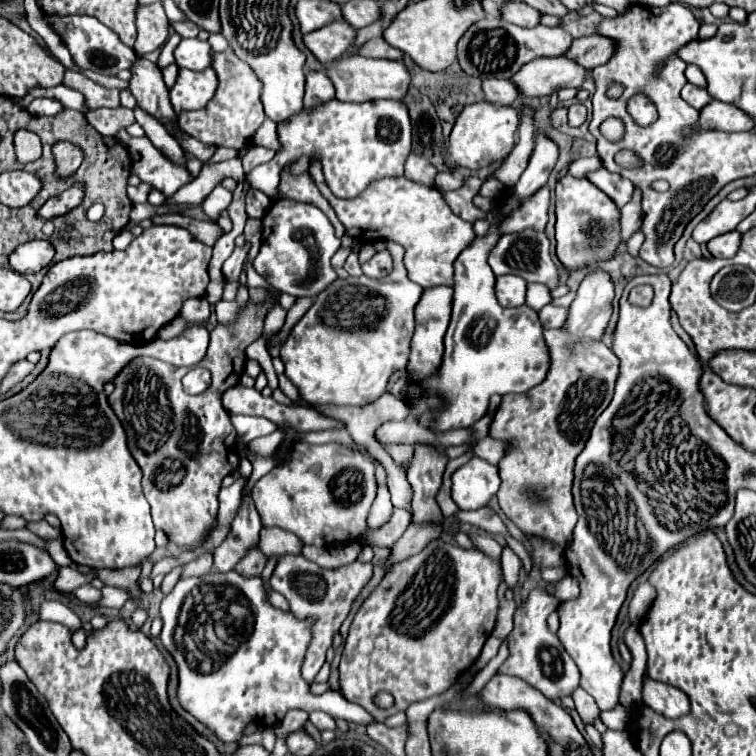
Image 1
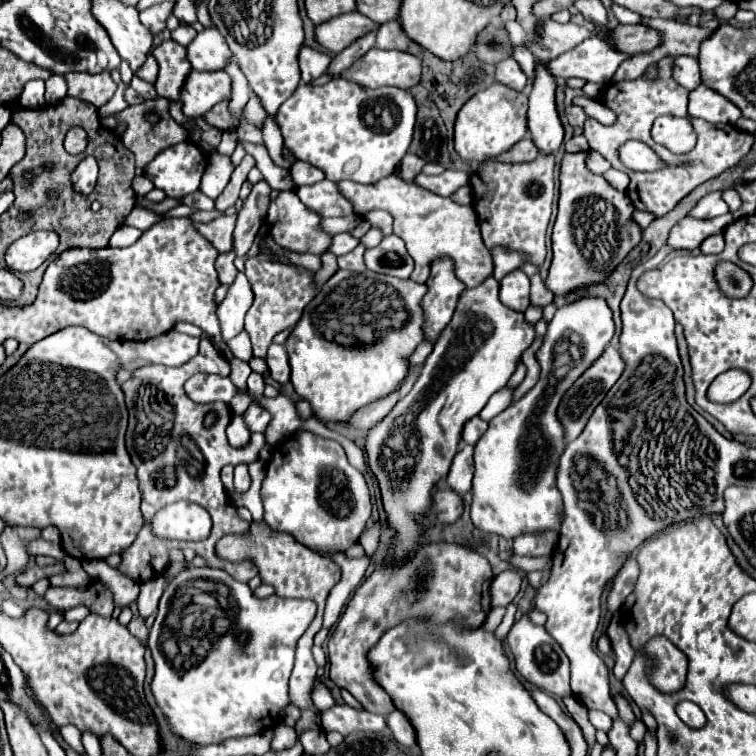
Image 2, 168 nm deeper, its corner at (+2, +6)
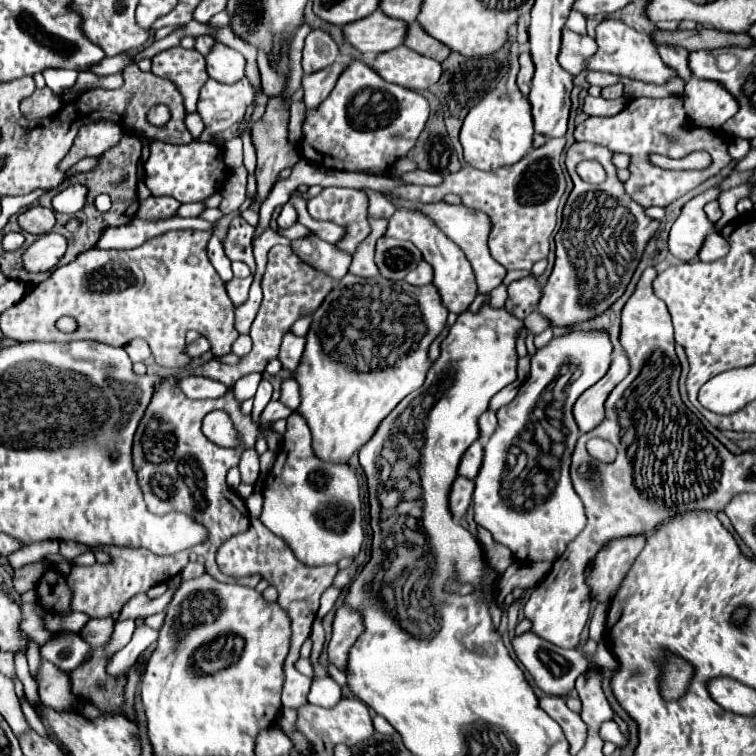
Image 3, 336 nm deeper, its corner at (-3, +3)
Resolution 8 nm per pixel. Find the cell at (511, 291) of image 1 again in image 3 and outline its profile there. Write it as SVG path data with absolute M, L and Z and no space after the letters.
M527 275L519 281L513 281L507 287L507 293L509 297L505 301L505 309L517 319L525 319L529 313L535 311L541 299L541 283L533 275Z

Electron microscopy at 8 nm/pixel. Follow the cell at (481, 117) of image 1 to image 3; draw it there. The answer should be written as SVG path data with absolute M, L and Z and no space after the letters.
M511 39L511 55L509 65L511 71L501 79L501 83L485 95L465 117L459 141L463 145L463 159L467 165L479 171L495 171L505 165L513 165L527 155L533 141L533 117L531 117L531 103L519 91L515 77L519 71L517 63L517 41Z

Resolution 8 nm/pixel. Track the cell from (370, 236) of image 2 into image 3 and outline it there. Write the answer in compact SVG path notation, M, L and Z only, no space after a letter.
M397 207L395 213L389 219L389 227L387 227L387 235L395 237L395 239L405 239L415 243L425 261L435 269L435 279L433 283L437 285L441 299L445 303L445 307L451 313L463 313L467 311L467 307L473 303L475 295L477 295L477 283L475 283L475 273L471 269L471 263L467 261L467 257L463 255L463 251L447 237L443 235L443 231L435 225L435 221L431 217L427 217L425 213L417 211L417 209L405 209L405 207Z

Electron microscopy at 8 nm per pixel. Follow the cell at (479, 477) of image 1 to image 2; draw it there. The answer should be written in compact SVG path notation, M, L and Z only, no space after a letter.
M464 446L452 460L446 482L454 492L466 494L472 490L472 478L474 478L474 446Z

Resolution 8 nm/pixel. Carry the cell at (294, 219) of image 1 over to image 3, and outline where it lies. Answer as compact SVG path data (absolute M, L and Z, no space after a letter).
M285 203L281 215L277 217L277 225L279 227L291 227L293 223L297 223L297 211L293 209L291 203Z

